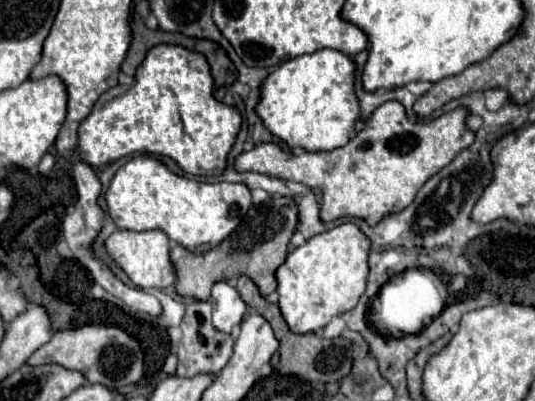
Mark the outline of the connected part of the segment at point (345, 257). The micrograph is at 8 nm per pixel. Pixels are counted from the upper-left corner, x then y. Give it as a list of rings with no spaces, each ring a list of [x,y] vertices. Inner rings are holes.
[[[342,223],[330,231],[314,235],[296,247],[278,267],[278,305],[294,333],[310,333],[324,329],[334,315],[354,309],[370,273],[368,265],[370,241],[354,223]]]

